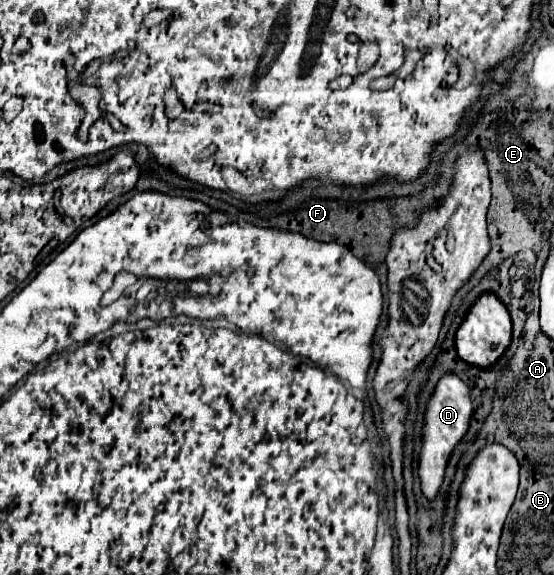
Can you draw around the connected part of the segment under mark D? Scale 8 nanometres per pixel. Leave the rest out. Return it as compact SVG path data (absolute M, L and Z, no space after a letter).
M445 375L439 381L439 385L437 385L429 405L427 405L425 431L423 431L423 449L421 449L421 457L419 457L421 489L423 489L423 495L429 501L433 501L439 493L439 487L445 479L447 463L449 463L455 447L459 445L459 441L465 437L465 433L469 429L471 415L473 415L473 403L471 403L467 385L457 375Z

